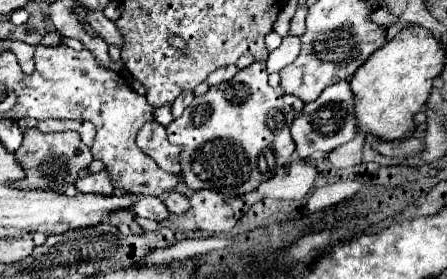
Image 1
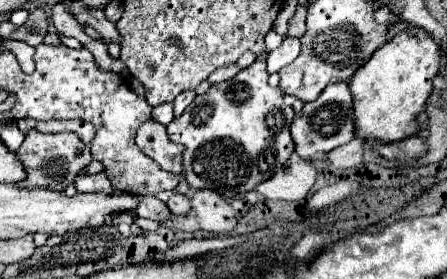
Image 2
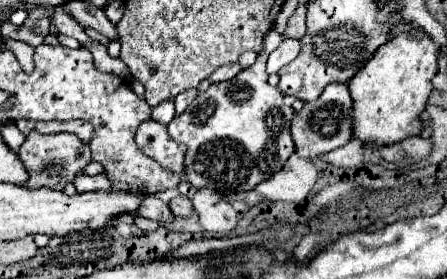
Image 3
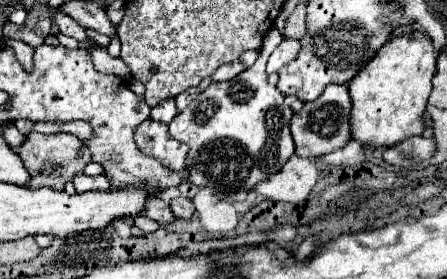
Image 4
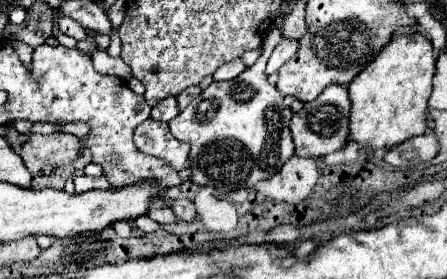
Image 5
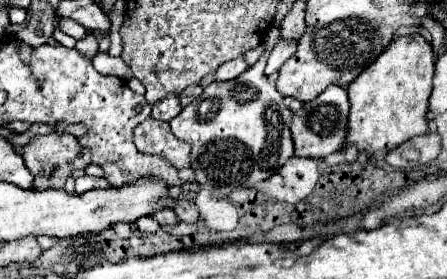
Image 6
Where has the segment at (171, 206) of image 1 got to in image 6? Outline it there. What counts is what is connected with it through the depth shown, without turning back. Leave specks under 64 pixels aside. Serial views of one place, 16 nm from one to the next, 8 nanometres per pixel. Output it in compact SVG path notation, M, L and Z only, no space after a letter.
M178 198L178 200L174 202L172 210L174 210L176 216L178 216L180 220L184 220L184 222L196 222L196 220L198 220L198 210L196 210L196 206L194 206L190 200L186 200L186 198Z

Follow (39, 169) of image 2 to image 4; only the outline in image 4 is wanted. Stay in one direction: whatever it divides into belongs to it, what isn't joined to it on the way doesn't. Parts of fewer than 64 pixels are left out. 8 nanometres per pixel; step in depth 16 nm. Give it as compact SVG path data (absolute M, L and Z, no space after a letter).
M30 132L26 136L26 142L20 146L18 156L22 158L26 170L30 172L28 188L52 188L52 190L64 190L66 182L74 180L76 172L84 170L86 164L90 164L90 150L88 146L78 140L74 134L38 134Z

